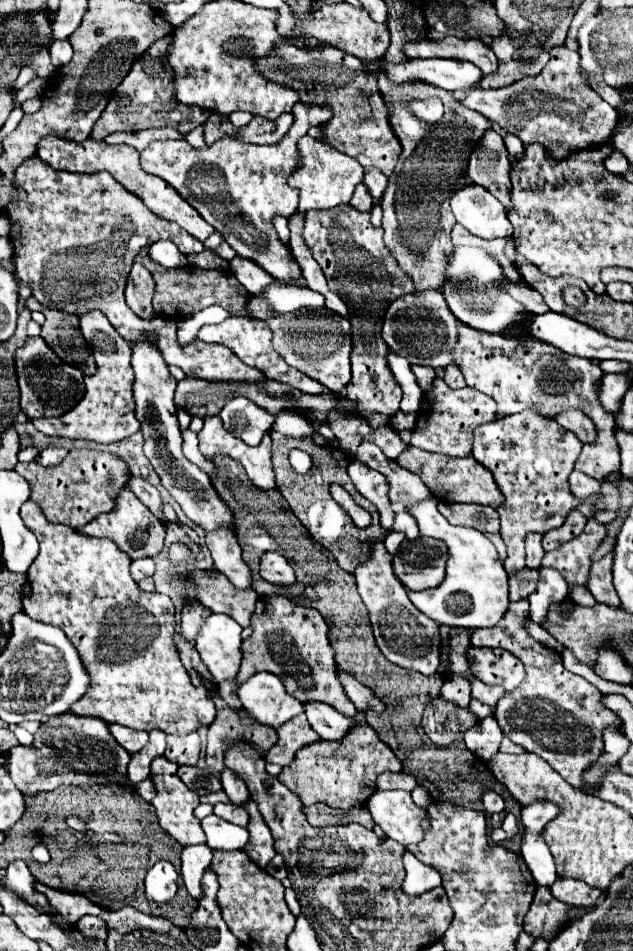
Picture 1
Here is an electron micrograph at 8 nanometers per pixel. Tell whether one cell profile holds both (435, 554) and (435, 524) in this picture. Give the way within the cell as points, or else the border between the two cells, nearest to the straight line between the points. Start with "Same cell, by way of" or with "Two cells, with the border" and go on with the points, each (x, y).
Two cells, with the border (407, 590), (414, 592), (429, 590), (439, 586), (445, 578), (446, 562), (448, 561), (448, 549), (445, 542), (435, 538), (420, 536)

